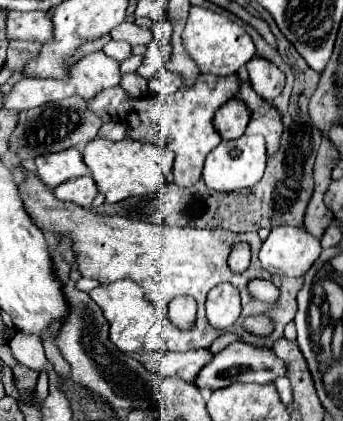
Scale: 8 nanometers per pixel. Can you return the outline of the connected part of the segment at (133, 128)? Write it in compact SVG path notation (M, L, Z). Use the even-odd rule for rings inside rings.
M201 74L193 86L183 86L175 94L169 96L145 96L139 100L131 100L123 88L109 88L107 92L99 92L95 100L89 100L91 110L107 120L119 120L129 126L129 138L149 144L167 144L175 152L173 176L179 186L193 186L201 180L201 170L205 156L221 142L215 126L211 124L215 112L221 104L235 96L235 88L239 86L239 78L231 76L211 76Z

